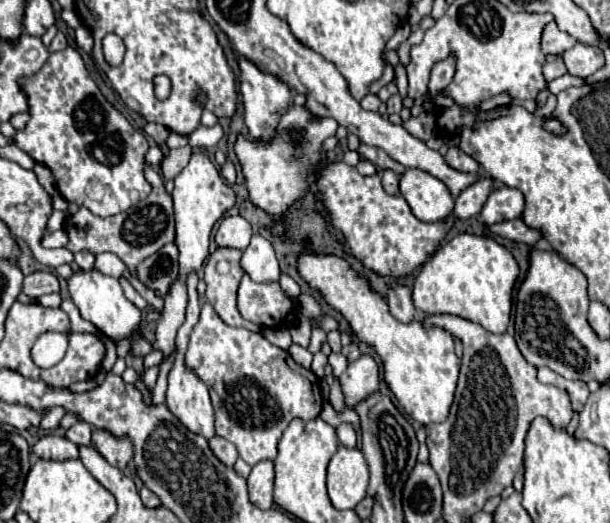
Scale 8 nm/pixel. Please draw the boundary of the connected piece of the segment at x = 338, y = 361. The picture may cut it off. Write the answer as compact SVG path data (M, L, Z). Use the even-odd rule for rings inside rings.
M330 353L328 359L330 359L328 363L332 365L332 375L326 375L324 379L326 379L328 385L332 385L334 379L338 379L338 377L344 373L344 369L346 369L346 357L344 357L342 353L338 353L338 355L336 355L336 353Z

